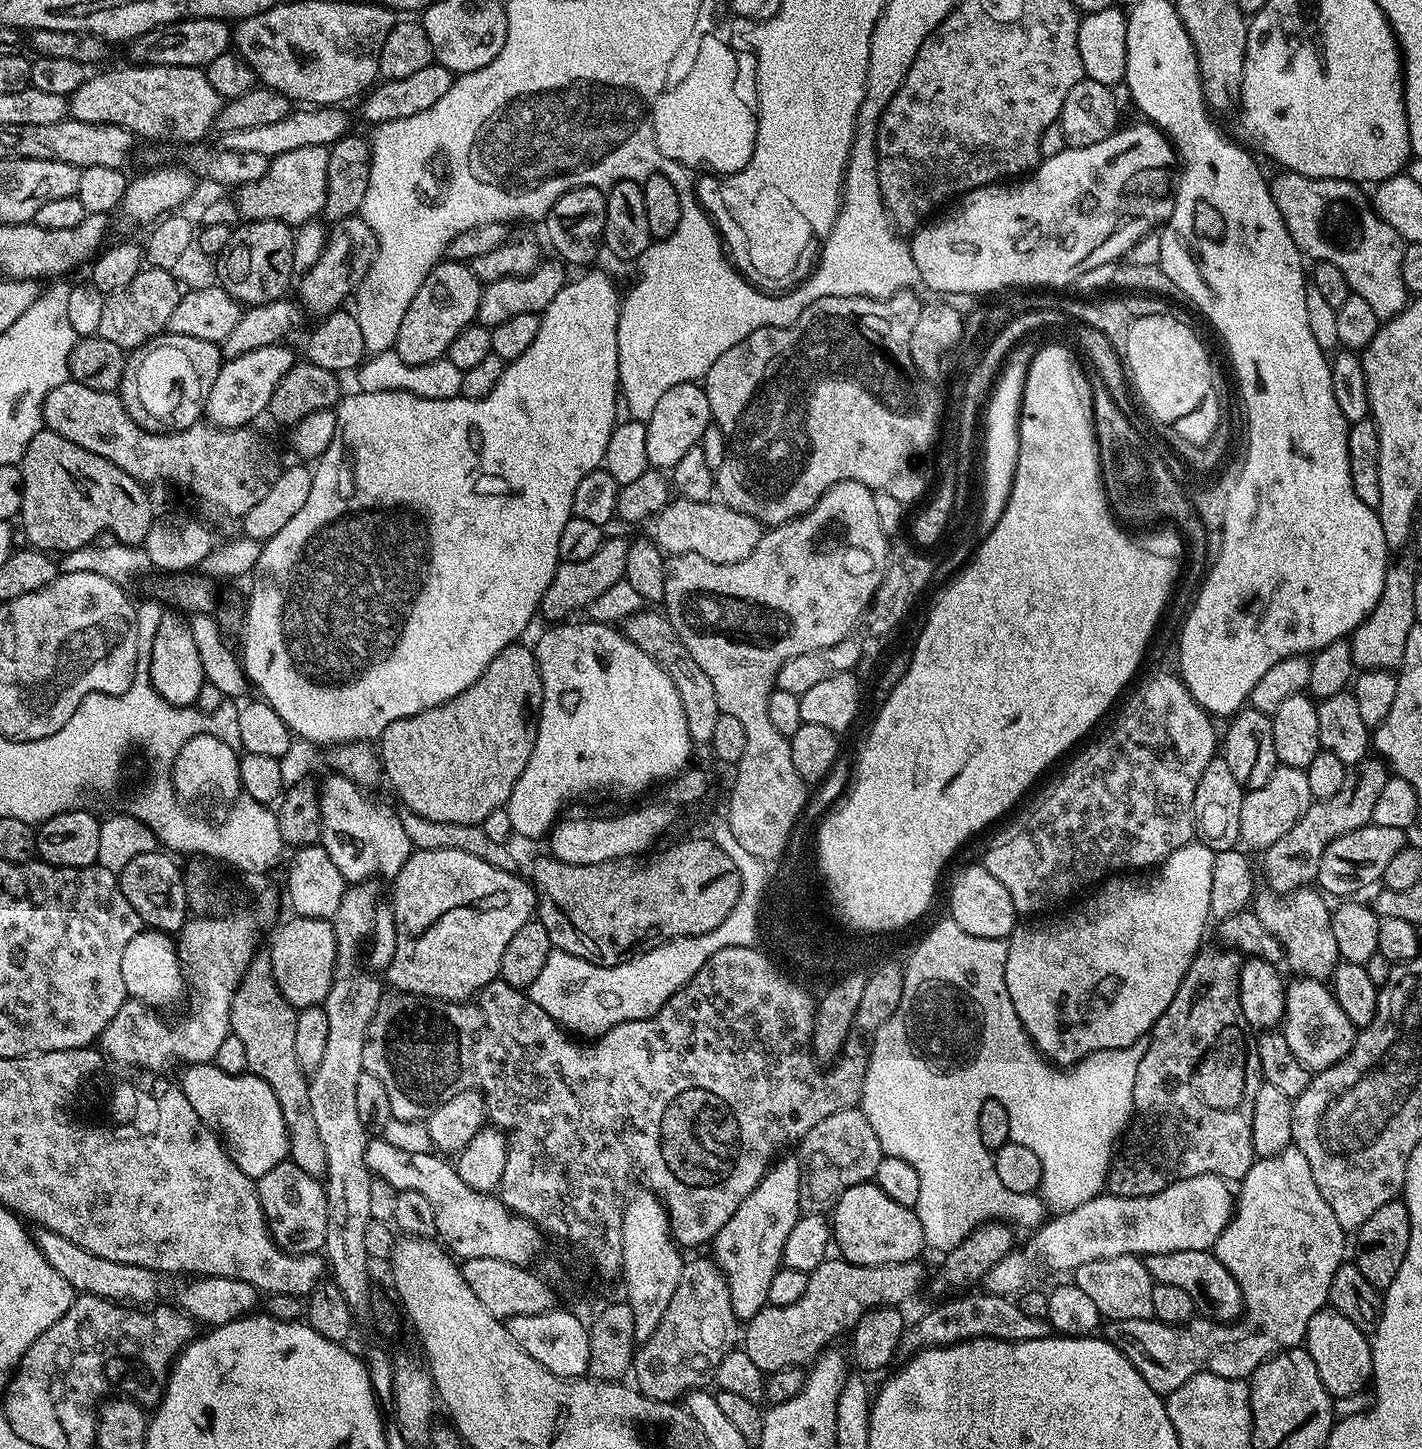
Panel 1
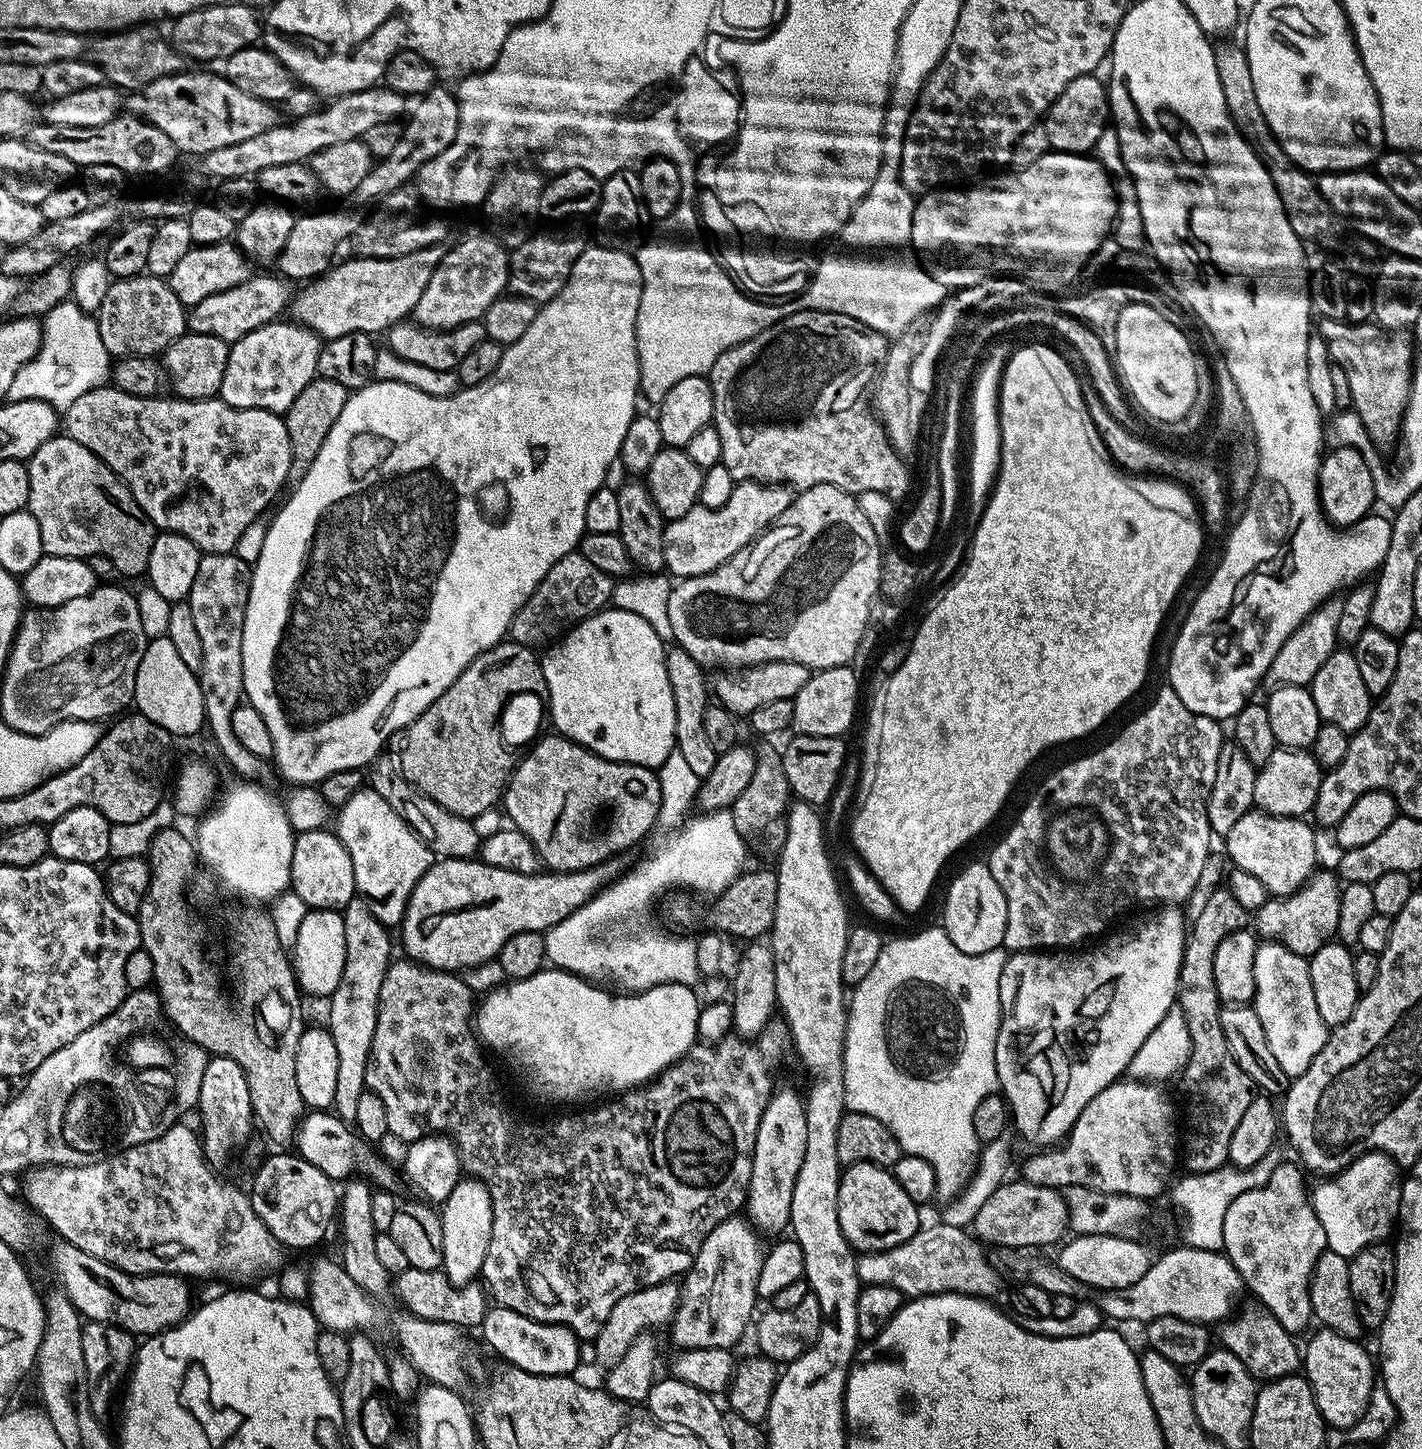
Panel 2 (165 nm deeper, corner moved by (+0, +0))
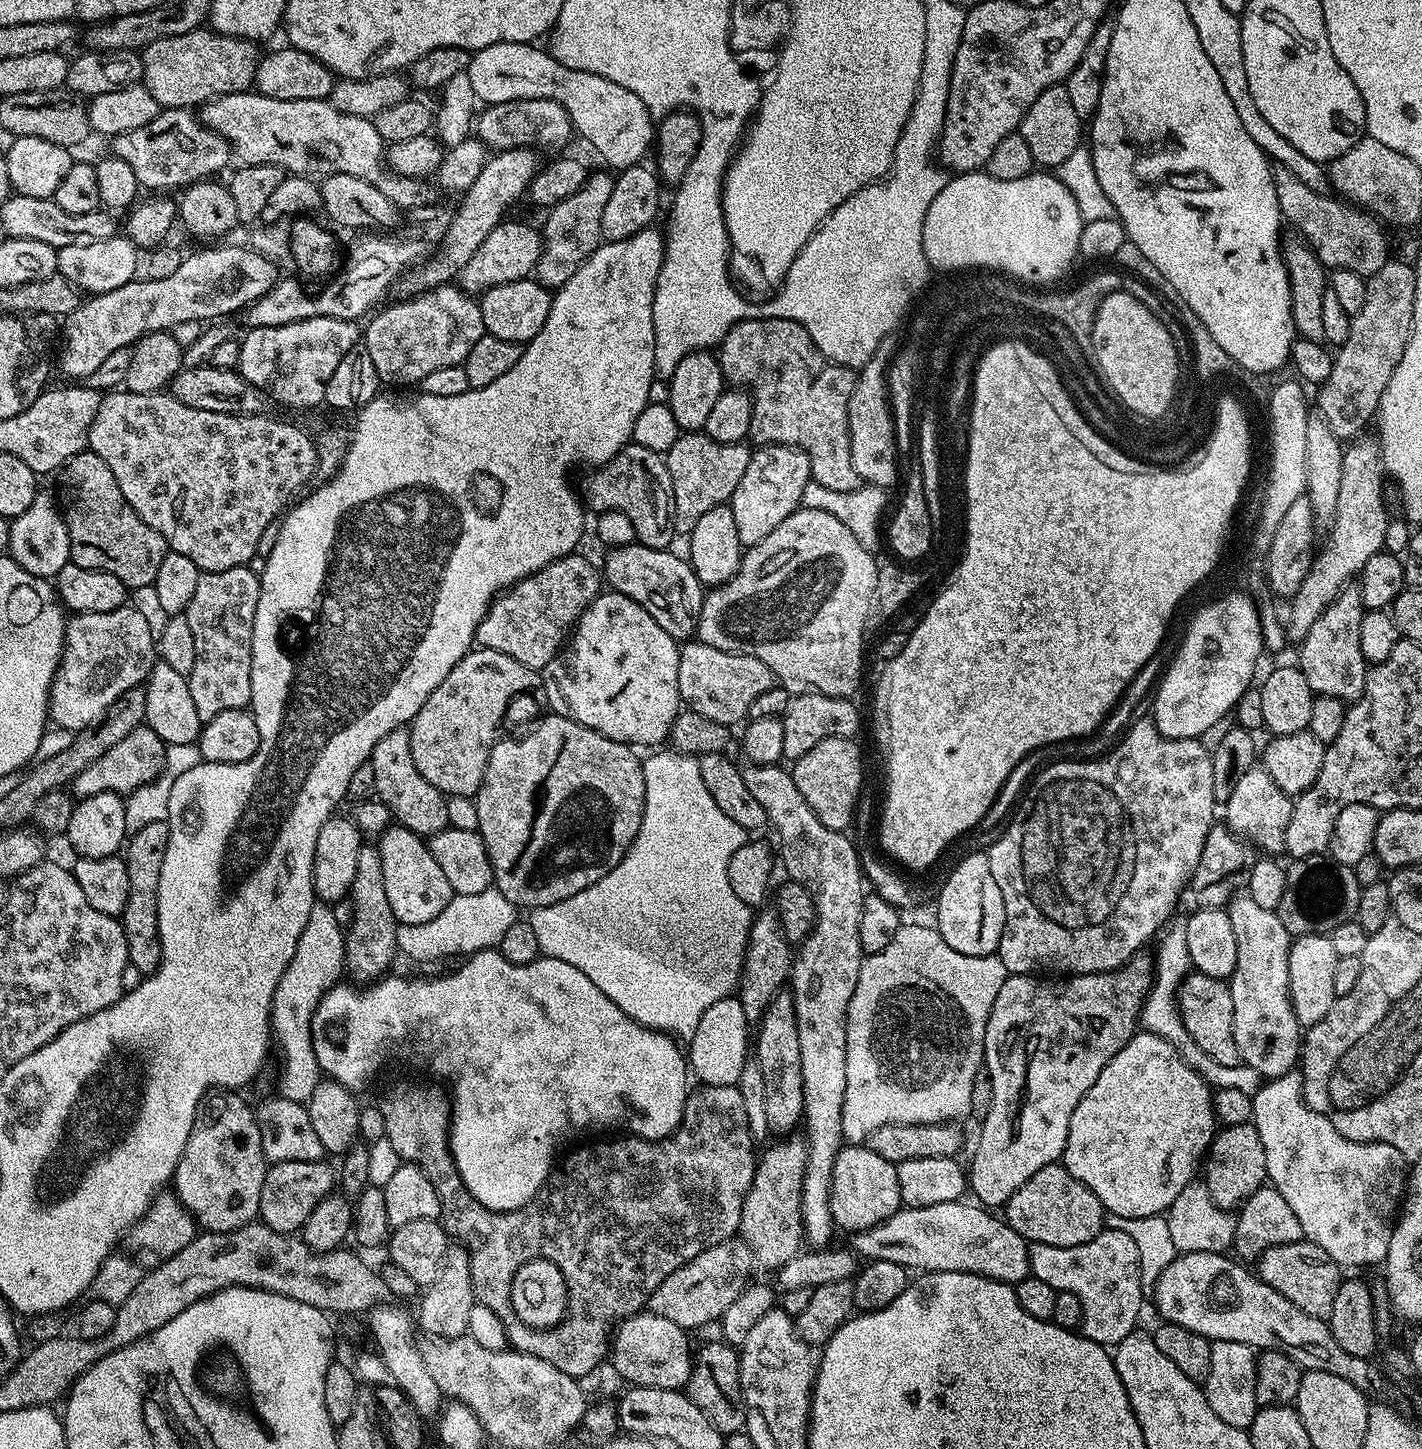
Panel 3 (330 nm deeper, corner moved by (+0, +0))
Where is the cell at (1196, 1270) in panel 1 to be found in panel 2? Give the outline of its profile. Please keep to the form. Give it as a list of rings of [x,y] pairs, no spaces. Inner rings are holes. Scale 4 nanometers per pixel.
[[[1255,1307],[1248,1308],[1245,1312],[1237,1311],[1223,1321],[1218,1328],[1219,1343],[1227,1352],[1234,1354],[1234,1358],[1238,1358],[1238,1362],[1242,1362],[1242,1366],[1246,1366],[1248,1373],[1258,1382],[1277,1380],[1299,1373],[1302,1368],[1302,1352],[1298,1344],[1296,1348],[1292,1341],[1295,1340],[1293,1333],[1286,1331],[1282,1322],[1278,1322],[1278,1318],[1274,1318],[1274,1314],[1267,1308]]]

